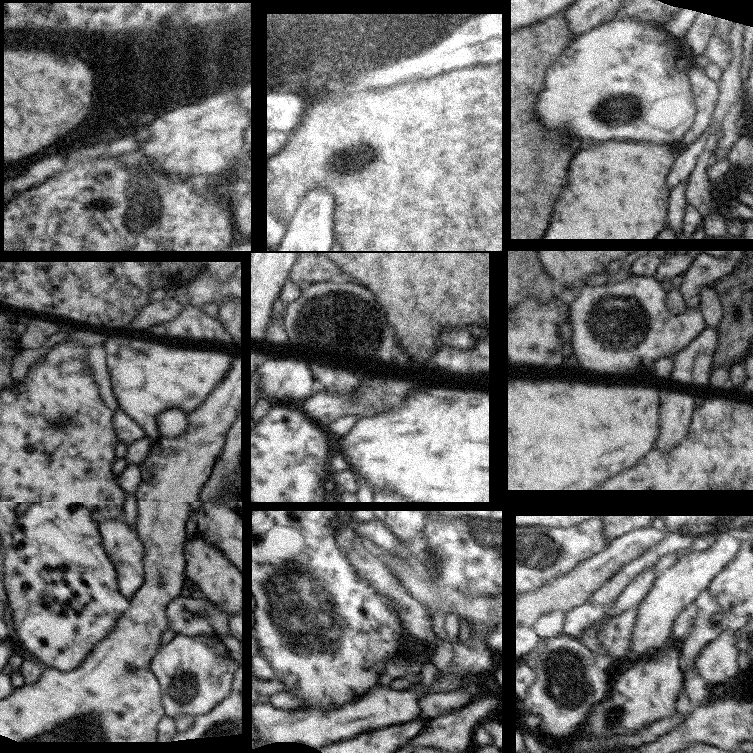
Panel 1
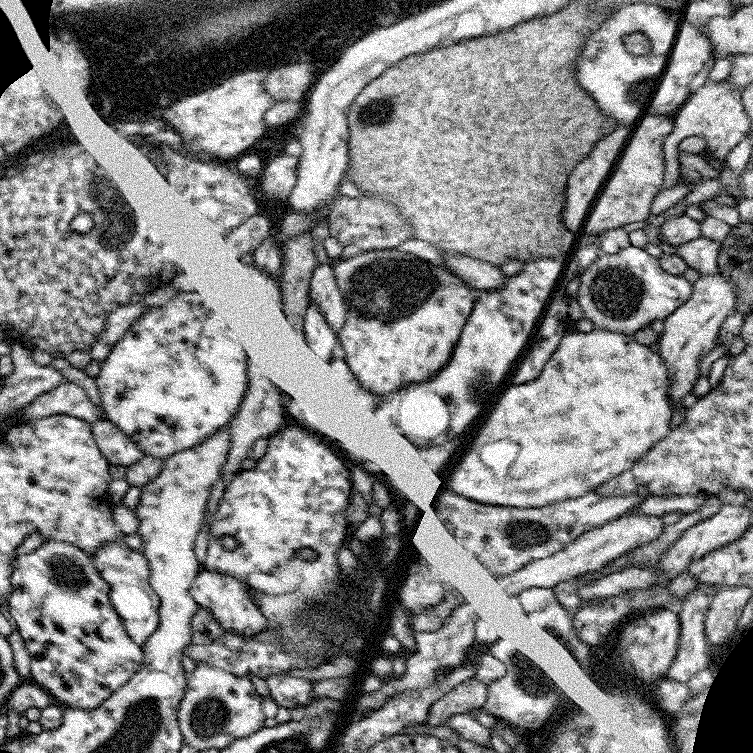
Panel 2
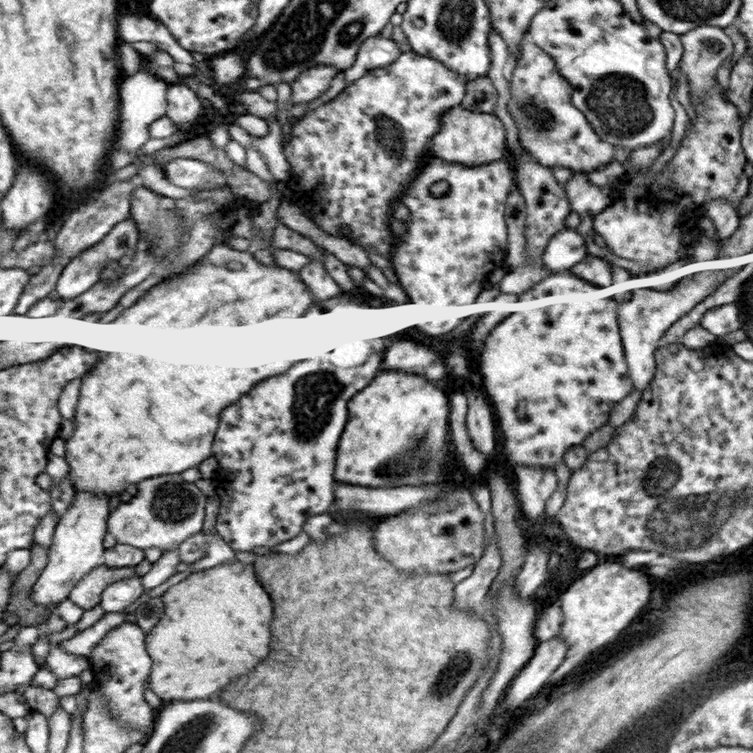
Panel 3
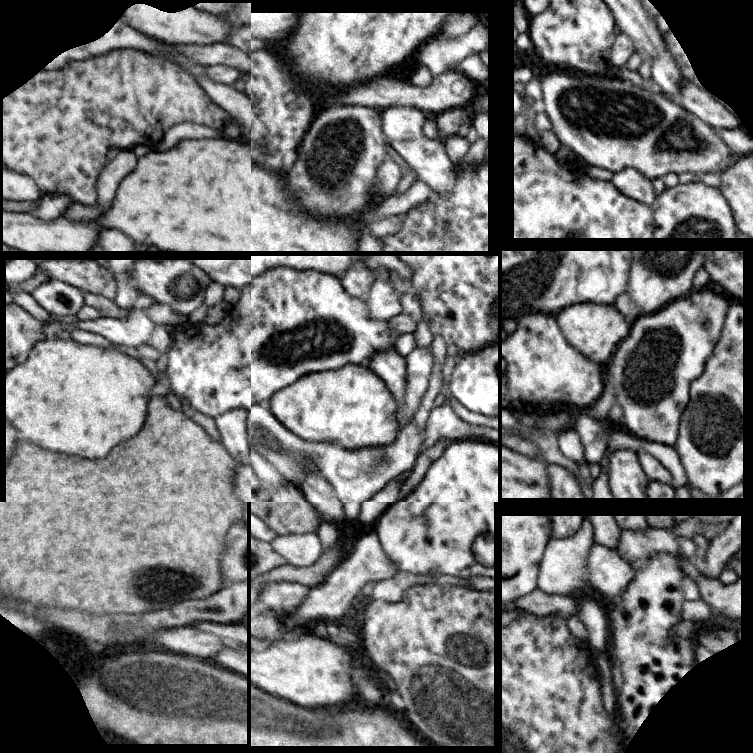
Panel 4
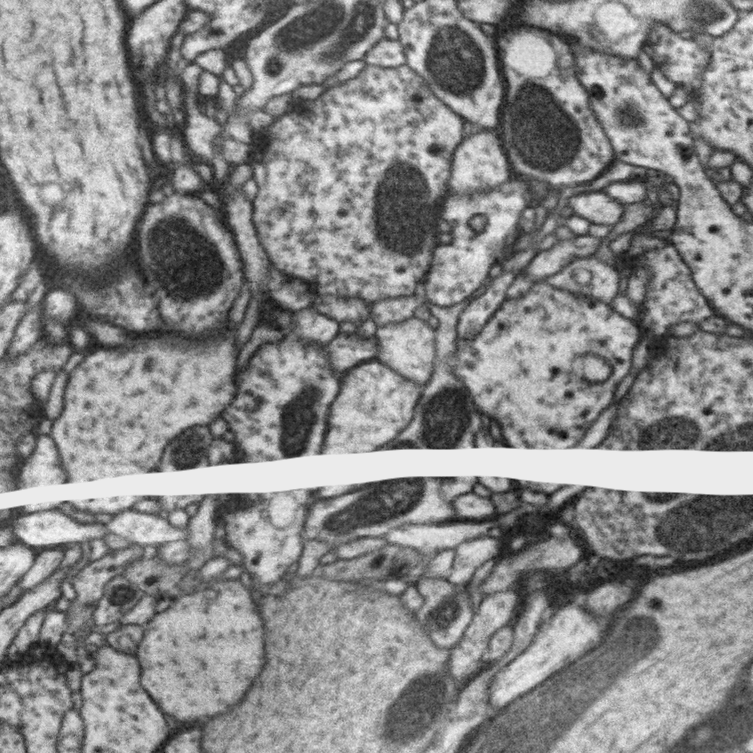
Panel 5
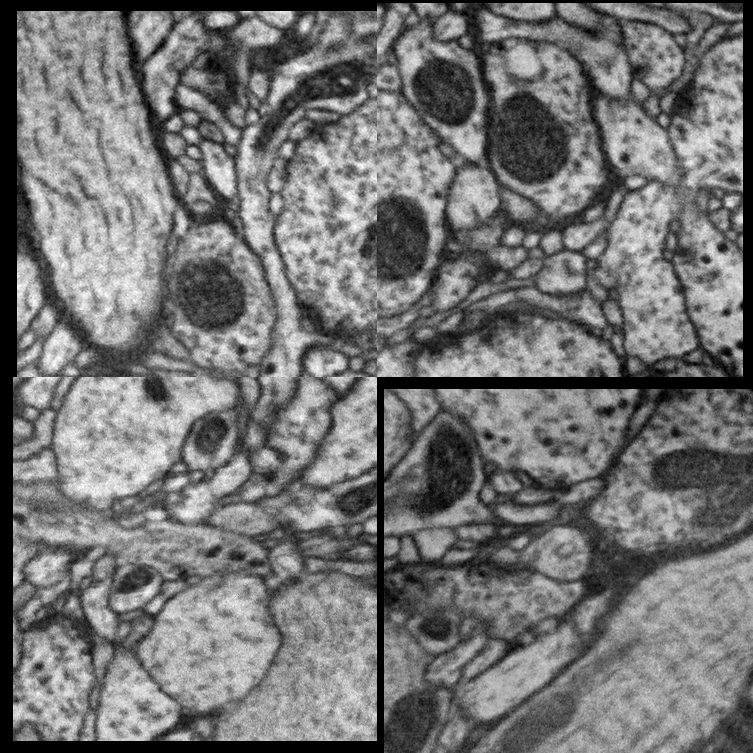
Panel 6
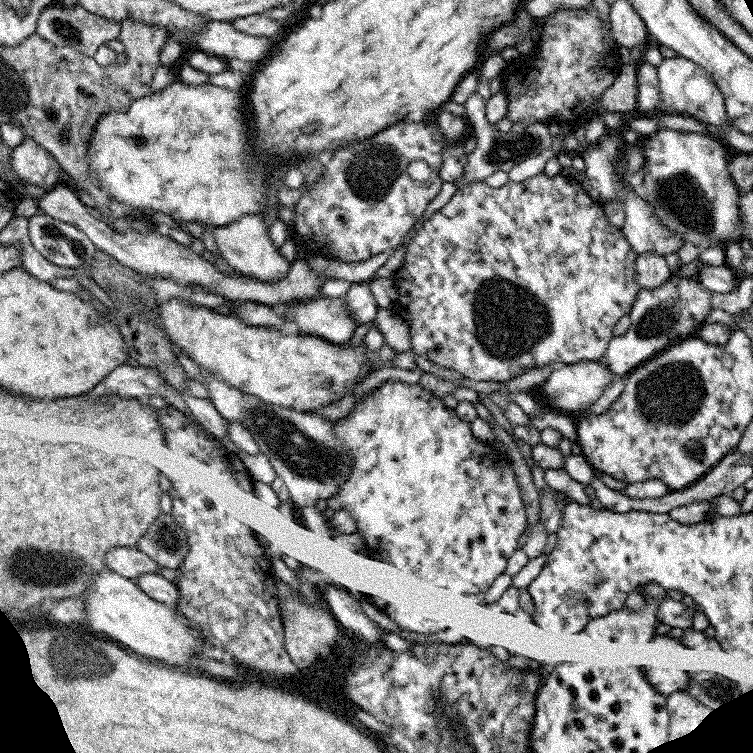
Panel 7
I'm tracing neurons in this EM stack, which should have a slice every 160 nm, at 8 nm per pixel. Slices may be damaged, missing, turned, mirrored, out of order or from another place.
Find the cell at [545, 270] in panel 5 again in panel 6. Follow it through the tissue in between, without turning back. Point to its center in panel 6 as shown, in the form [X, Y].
[563, 274]

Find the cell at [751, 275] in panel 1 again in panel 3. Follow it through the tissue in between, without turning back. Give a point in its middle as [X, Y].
[24, 611]

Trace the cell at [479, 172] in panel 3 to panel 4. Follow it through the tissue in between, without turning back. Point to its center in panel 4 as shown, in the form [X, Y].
[544, 370]

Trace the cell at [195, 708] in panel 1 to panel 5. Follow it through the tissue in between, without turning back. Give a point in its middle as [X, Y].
[452, 54]

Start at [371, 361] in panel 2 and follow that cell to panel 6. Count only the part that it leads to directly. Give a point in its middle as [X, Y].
[369, 423]

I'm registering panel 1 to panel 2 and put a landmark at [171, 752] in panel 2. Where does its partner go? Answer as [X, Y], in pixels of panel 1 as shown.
[149, 708]

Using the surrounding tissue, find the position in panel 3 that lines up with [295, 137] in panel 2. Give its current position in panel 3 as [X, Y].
[541, 595]

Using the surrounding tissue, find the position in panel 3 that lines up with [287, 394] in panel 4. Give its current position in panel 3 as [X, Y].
[339, 470]

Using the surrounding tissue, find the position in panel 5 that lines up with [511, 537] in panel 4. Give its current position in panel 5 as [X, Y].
[582, 325]

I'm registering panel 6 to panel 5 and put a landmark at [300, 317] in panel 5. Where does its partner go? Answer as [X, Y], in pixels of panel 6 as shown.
[316, 340]

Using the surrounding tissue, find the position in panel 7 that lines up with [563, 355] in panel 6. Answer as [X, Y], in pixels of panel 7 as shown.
[492, 528]

